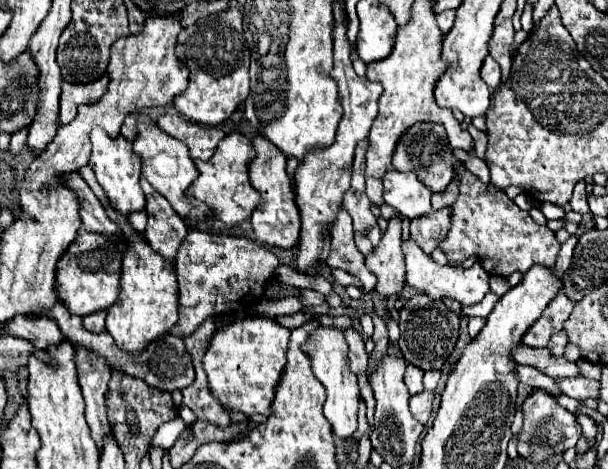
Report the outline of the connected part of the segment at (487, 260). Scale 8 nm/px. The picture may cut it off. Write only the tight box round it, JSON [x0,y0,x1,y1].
[439,158,559,278]

